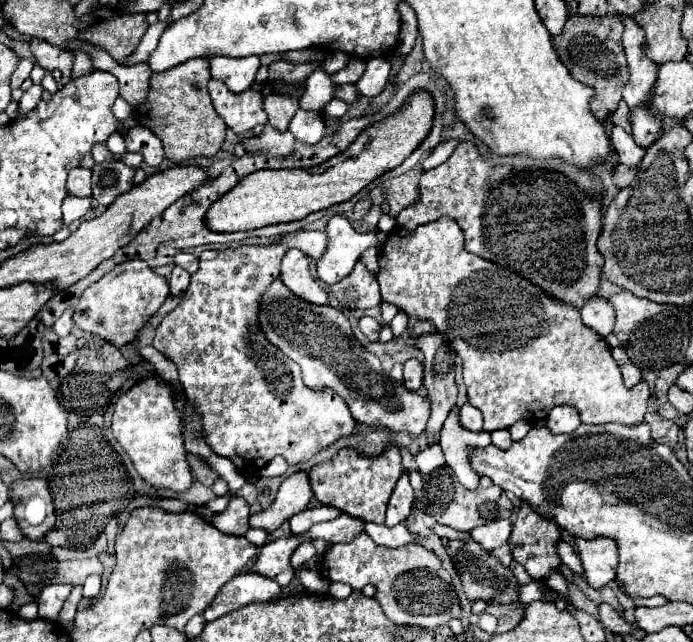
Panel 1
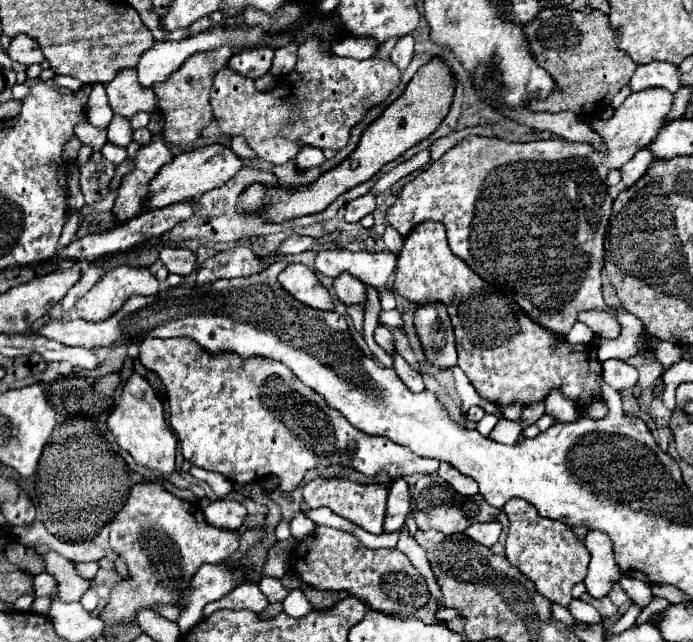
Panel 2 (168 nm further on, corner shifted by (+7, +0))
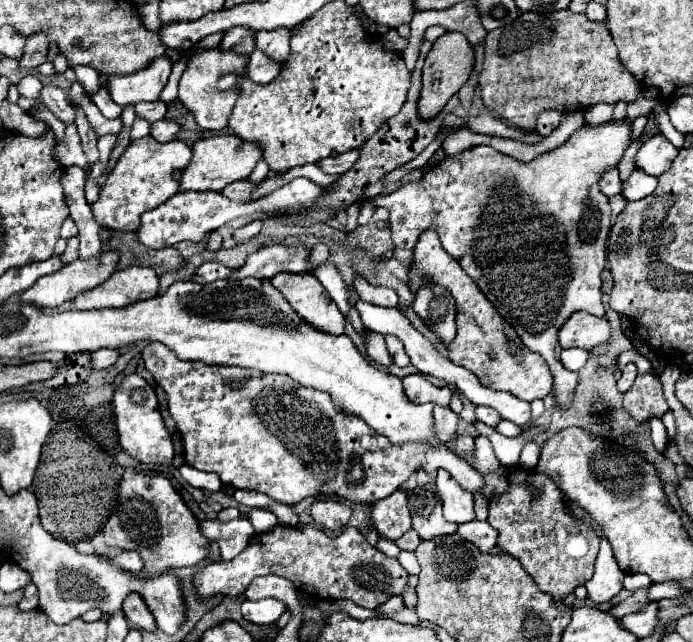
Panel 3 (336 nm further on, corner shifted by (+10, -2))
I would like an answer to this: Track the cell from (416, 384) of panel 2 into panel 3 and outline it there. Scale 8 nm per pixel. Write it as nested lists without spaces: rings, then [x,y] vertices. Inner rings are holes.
[[[415,374],[415,376],[403,378],[403,392],[415,404],[433,402],[433,404],[439,404],[439,406],[447,406],[451,396],[453,396],[453,386],[437,388],[423,374]]]

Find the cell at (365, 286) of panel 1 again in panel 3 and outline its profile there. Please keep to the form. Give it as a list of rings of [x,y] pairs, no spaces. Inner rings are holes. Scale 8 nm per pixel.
[[[371,332],[371,334],[367,334],[363,340],[365,340],[365,346],[367,346],[367,354],[369,354],[377,364],[383,364],[383,366],[391,366],[391,364],[393,364],[393,358],[391,358],[391,354],[389,354],[387,348],[385,348],[385,338],[383,338],[383,334]]]

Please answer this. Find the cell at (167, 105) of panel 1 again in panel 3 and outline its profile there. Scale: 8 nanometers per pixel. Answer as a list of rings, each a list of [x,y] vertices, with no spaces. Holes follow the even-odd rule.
[[[235,26],[225,32],[219,50],[233,50],[239,54],[251,54],[255,50],[255,32],[249,26]]]

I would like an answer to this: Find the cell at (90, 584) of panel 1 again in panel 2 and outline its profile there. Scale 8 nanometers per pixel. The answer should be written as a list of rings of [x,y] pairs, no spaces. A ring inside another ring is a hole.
[[[88,588],[88,592],[80,598],[80,604],[84,606],[84,610],[92,612],[98,606],[98,594],[96,594],[96,590],[94,588]]]

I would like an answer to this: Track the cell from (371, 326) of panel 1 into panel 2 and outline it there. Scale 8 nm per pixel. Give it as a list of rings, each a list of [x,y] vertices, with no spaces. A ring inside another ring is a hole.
[[[376,328],[374,340],[376,340],[376,344],[382,346],[388,354],[394,352],[394,344],[392,344],[392,334],[390,334],[390,330],[386,330],[386,328]]]

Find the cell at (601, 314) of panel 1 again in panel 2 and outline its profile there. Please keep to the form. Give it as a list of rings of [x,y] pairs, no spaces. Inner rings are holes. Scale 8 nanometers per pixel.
[[[576,322],[576,324],[572,326],[572,330],[568,332],[566,340],[568,340],[570,344],[592,344],[594,334],[592,334],[592,330],[588,330],[588,328],[586,328],[586,324]]]

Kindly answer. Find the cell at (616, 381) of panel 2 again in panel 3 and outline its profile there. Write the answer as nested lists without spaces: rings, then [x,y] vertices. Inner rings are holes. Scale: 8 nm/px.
[[[629,362],[629,364],[623,368],[621,378],[617,380],[617,388],[619,388],[619,392],[627,392],[627,390],[633,386],[635,378],[637,378],[637,368],[635,368],[633,362]]]

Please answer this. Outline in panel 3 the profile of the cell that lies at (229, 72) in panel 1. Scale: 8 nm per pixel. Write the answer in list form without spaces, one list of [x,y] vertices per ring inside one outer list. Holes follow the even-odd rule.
[[[289,28],[259,30],[255,34],[255,38],[257,38],[257,48],[267,52],[273,60],[283,62],[289,56],[289,38],[291,38],[291,30]]]

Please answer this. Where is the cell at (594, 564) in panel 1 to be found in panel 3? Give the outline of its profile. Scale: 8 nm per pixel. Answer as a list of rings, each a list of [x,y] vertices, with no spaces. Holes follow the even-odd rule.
[[[601,538],[599,556],[597,556],[597,562],[595,562],[595,574],[585,584],[589,598],[595,604],[609,602],[623,588],[623,578],[625,578],[625,572],[617,566],[617,560],[613,558],[609,542],[605,538]]]

